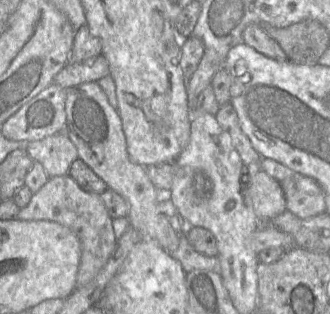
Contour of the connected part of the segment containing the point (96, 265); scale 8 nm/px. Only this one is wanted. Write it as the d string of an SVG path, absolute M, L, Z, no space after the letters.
M69 175L49 178L46 184L33 194L28 205L20 208L18 220L53 221L69 228L76 234L81 244L76 288L87 285L97 276L116 247L117 239L112 227L112 218L108 214L101 196L84 191Z

